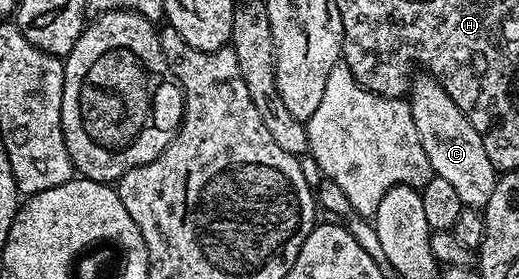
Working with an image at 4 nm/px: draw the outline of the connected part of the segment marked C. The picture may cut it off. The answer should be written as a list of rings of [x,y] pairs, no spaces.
[[[429,73],[418,74],[413,76],[408,102],[433,174],[444,177],[444,181],[456,188],[463,205],[475,209],[485,208],[488,197],[492,197],[496,172],[492,161],[488,161],[488,153],[484,153],[484,141],[480,141],[480,133],[472,129],[472,121],[468,121],[460,105],[456,105],[456,101],[448,97],[448,93],[435,81],[434,76]]]

